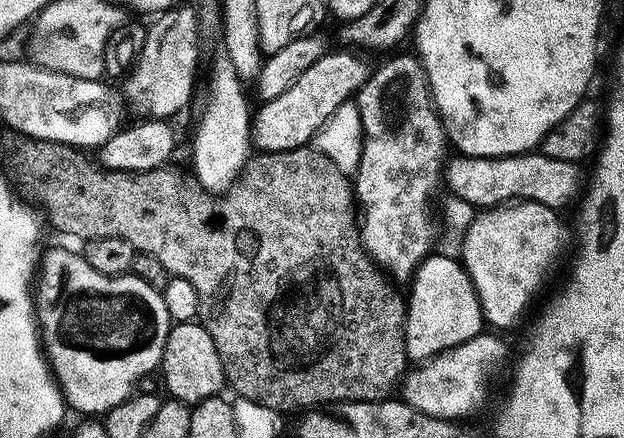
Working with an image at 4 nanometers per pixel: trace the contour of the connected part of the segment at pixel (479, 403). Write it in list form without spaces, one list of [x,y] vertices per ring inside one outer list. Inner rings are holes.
[[[488,335],[475,336],[461,348],[452,348],[441,356],[433,356],[431,360],[413,367],[402,381],[404,403],[422,414],[430,414],[430,418],[453,422],[463,421],[463,416],[482,411],[488,400],[492,371],[508,356],[507,346],[498,337]]]

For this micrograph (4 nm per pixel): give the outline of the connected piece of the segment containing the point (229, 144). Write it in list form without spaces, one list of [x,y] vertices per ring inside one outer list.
[[[222,58],[212,72],[212,85],[208,88],[208,109],[200,120],[200,130],[196,134],[196,149],[192,154],[196,158],[197,173],[205,172],[210,179],[221,176],[225,185],[236,183],[249,160],[254,156],[252,142],[253,109],[248,109],[248,96],[244,93],[245,85],[236,73],[228,58]]]

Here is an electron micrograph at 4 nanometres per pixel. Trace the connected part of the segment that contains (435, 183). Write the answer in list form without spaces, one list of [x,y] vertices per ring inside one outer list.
[[[415,55],[395,56],[388,58],[393,60],[386,61],[381,68],[379,65],[358,93],[364,127],[364,153],[360,169],[354,173],[354,196],[362,213],[362,227],[358,235],[364,251],[393,281],[408,282],[419,270],[420,263],[434,252],[432,243],[436,240],[438,228],[432,225],[432,199],[444,184],[444,170],[450,159],[450,141],[444,121],[436,111],[436,101],[432,99],[432,87],[423,64]]]

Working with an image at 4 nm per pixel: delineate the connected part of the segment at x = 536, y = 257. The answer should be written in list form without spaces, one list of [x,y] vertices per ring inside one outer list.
[[[513,202],[502,208],[490,208],[481,211],[476,220],[463,236],[462,263],[464,269],[476,287],[484,319],[496,328],[516,328],[520,319],[528,312],[528,303],[540,292],[552,263],[560,256],[564,248],[564,224],[560,221],[561,213],[555,208],[547,208],[538,202]]]

